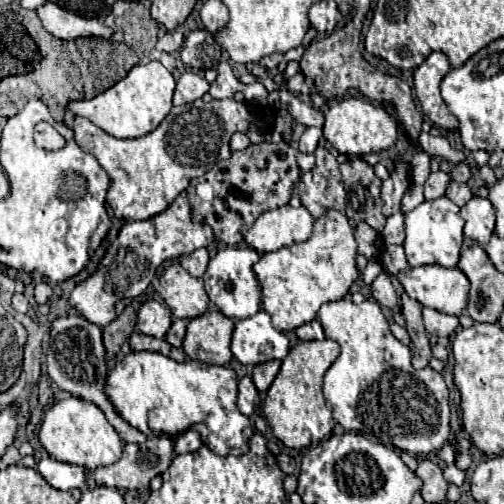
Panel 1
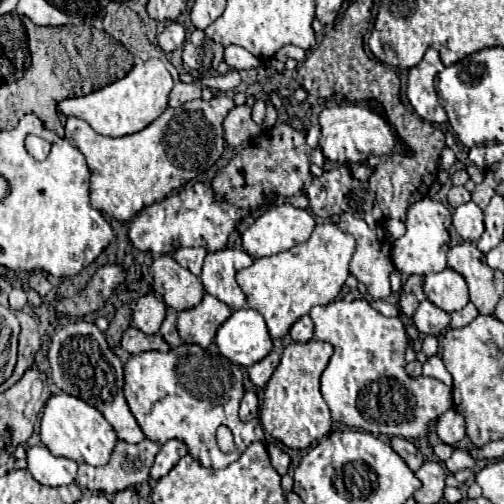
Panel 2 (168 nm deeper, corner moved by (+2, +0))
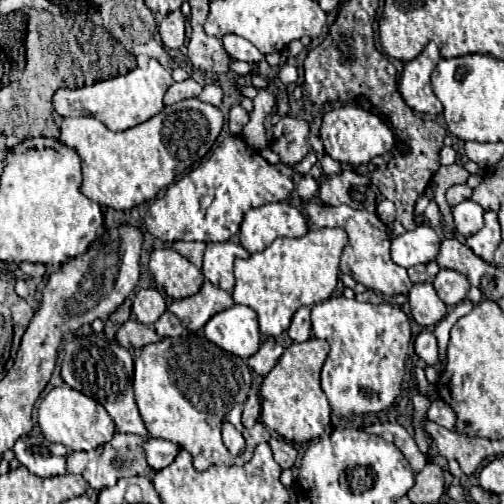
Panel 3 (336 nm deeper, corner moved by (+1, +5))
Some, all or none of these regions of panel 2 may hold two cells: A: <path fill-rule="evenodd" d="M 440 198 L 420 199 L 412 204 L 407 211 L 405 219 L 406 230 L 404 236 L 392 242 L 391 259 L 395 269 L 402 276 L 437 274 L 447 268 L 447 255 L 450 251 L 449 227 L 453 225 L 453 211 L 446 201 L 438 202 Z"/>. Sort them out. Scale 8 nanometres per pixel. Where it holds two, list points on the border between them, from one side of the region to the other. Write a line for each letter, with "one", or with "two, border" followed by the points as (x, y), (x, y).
A: one

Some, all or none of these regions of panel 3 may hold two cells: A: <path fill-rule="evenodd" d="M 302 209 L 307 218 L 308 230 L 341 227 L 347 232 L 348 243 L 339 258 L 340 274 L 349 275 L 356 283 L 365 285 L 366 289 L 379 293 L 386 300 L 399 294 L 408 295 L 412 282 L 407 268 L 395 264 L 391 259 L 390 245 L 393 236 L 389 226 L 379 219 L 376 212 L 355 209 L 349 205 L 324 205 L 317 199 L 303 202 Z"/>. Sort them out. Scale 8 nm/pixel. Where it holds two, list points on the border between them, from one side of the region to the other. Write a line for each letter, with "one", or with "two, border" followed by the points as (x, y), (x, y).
A: one

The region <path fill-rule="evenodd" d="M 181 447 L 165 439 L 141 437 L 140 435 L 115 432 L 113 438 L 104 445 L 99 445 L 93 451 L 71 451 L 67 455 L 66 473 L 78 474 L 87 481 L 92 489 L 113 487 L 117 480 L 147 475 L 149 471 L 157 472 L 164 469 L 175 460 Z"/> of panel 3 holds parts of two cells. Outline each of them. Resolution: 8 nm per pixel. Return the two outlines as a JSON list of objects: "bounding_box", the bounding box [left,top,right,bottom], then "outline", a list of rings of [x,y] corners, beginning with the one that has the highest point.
[{"bounding_box":[66,432,148,489],"outline":[[[115,432],[113,438],[104,445],[99,445],[93,451],[71,451],[67,455],[66,473],[78,474],[87,481],[92,489],[113,487],[117,480],[133,477],[134,475],[147,475],[148,463],[144,451],[145,437],[140,435]]]},{"bounding_box":[144,438,181,472],"outline":[[[146,438],[144,451],[149,470],[157,472],[164,469],[175,460],[181,449],[179,445],[165,439]]]}]

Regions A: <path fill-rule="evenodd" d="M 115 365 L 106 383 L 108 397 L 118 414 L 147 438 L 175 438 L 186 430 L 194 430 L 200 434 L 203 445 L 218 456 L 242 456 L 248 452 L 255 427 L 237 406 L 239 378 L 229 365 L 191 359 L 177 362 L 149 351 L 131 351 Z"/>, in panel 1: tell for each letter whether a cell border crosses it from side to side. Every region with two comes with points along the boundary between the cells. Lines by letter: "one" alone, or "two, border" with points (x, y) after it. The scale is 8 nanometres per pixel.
A: one

